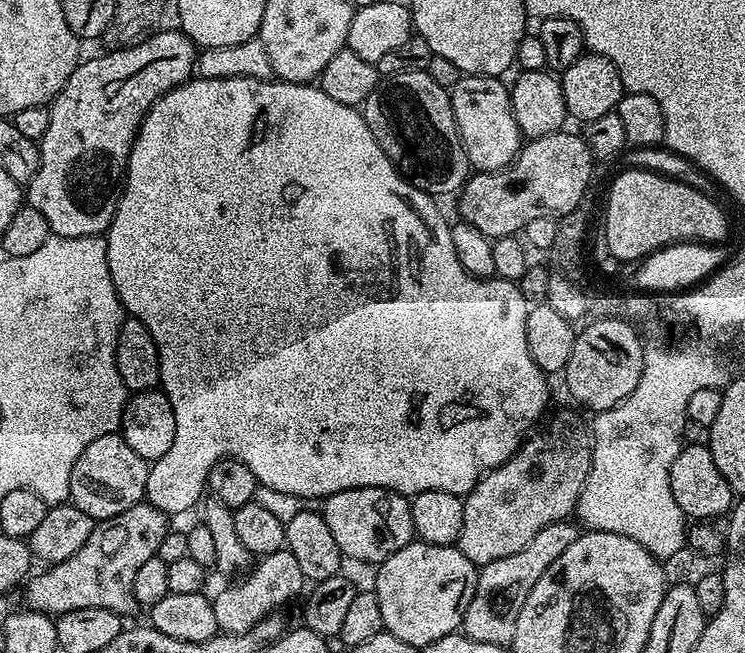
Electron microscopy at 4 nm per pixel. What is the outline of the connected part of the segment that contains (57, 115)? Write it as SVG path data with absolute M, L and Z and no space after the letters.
M157 30L151 36L140 44L136 44L132 48L118 48L115 50L105 51L105 56L96 56L93 60L85 59L76 65L74 71L70 74L70 78L62 86L62 90L54 97L50 104L50 126L46 130L46 134L38 141L40 146L40 165L34 174L34 178L28 181L26 185L26 204L27 207L38 210L38 214L42 214L42 218L46 218L49 233L53 236L65 236L66 238L82 238L83 236L99 236L107 233L112 216L116 213L116 201L118 199L118 189L121 187L124 174L128 170L128 159L130 158L130 150L132 144L136 140L136 135L140 129L140 123L143 122L144 116L150 110L150 106L154 102L158 102L158 98L162 98L162 94L166 94L170 89L177 88L178 85L184 84L193 75L196 66L196 57L198 49L192 43L192 39L185 36L179 30L173 32L164 32L165 30Z

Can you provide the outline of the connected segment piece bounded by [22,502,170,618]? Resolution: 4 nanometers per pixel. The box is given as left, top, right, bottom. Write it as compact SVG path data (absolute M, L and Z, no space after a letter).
M147 502L130 506L109 520L101 520L95 525L82 545L82 550L66 562L58 562L47 570L37 571L23 585L24 600L34 612L45 612L53 618L70 610L110 610L121 618L128 618L138 608L134 598L134 574L154 558L162 538L170 530L169 517Z

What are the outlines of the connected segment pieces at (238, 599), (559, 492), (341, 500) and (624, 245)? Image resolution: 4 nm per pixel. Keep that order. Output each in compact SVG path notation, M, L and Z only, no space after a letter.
M286 550L259 557L246 578L237 579L229 584L232 585L222 589L217 596L214 596L212 605L217 629L235 636L243 632L250 632L259 620L265 620L267 616L279 613L283 604L290 603L296 595L299 597L306 588L302 569L298 567L294 554Z
M564 412L554 417L541 432L535 432L525 439L507 462L484 473L467 496L463 497L462 534L458 547L472 564L483 566L498 562L498 558L518 554L518 550L522 550L522 546L526 546L526 542L530 542L538 530L546 530L546 526L569 519L575 513L576 503L580 501L586 478L592 469L592 441L586 431L585 421L583 424L574 413Z
M351 488L336 492L323 501L322 515L326 526L330 526L330 534L334 534L334 542L338 542L341 557L349 556L371 566L378 566L414 540L409 497L389 488Z
M629 167L626 172L620 172L612 180L612 189L608 192L608 205L604 208L602 225L606 230L606 246L609 254L618 261L640 262L651 252L656 252L670 244L680 241L701 241L715 245L723 241L728 232L728 220L724 212L702 192L699 187L685 184L682 179L660 175L658 172L647 171L641 167Z

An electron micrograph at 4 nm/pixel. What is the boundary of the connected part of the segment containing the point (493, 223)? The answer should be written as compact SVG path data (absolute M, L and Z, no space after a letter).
M561 130L528 140L516 159L501 172L469 175L458 193L459 219L482 230L482 234L489 238L495 238L523 233L525 226L534 222L534 218L559 218L577 211L592 180L594 157L583 135L576 133L575 136L568 131Z

